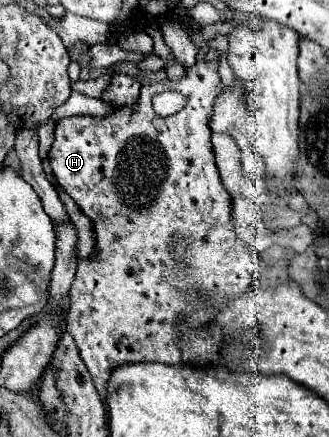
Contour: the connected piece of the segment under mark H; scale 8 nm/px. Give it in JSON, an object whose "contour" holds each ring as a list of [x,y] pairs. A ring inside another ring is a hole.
{"contour":[[[199,57],[197,63],[185,71],[187,75],[181,81],[165,79],[163,83],[143,85],[141,97],[135,105],[119,107],[105,119],[85,115],[67,117],[61,119],[55,127],[55,141],[49,151],[53,177],[79,205],[79,209],[93,221],[97,239],[97,255],[79,259],[77,275],[69,293],[71,307],[65,323],[67,331],[71,331],[75,337],[81,359],[85,361],[103,401],[107,395],[109,371],[121,363],[181,363],[183,337],[177,323],[185,321],[185,325],[193,329],[209,323],[215,315],[213,307],[205,307],[199,301],[195,303],[195,299],[185,293],[187,289],[203,287],[211,293],[217,293],[217,301],[225,301],[231,295],[247,291],[253,281],[255,251],[245,247],[235,237],[231,197],[223,189],[211,149],[209,117],[213,111],[213,101],[221,89],[217,65],[219,59],[207,63]],[[159,91],[177,91],[187,99],[187,105],[171,117],[159,117],[151,107],[151,99]],[[171,235],[191,237],[187,247],[187,273],[179,273],[167,251],[167,241]]]}

